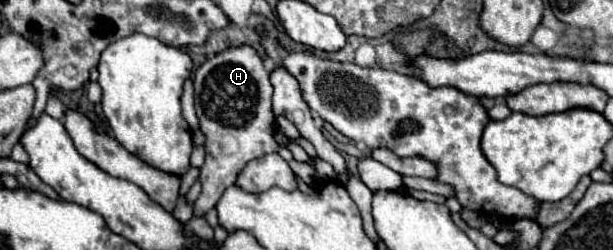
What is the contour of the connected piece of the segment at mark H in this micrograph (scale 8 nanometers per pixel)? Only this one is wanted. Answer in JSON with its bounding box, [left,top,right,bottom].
[194,46,292,216]

